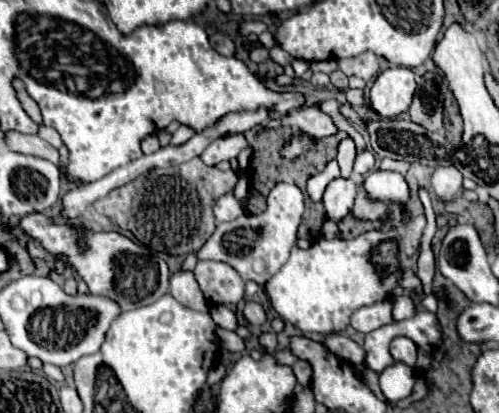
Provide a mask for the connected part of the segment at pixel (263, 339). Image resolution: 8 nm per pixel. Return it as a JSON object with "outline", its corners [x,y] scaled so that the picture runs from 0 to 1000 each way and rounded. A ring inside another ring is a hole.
{"outline":[[[537,804],[523,809],[519,816],[519,831],[531,852],[541,857],[549,855],[555,838],[553,806]]]}

